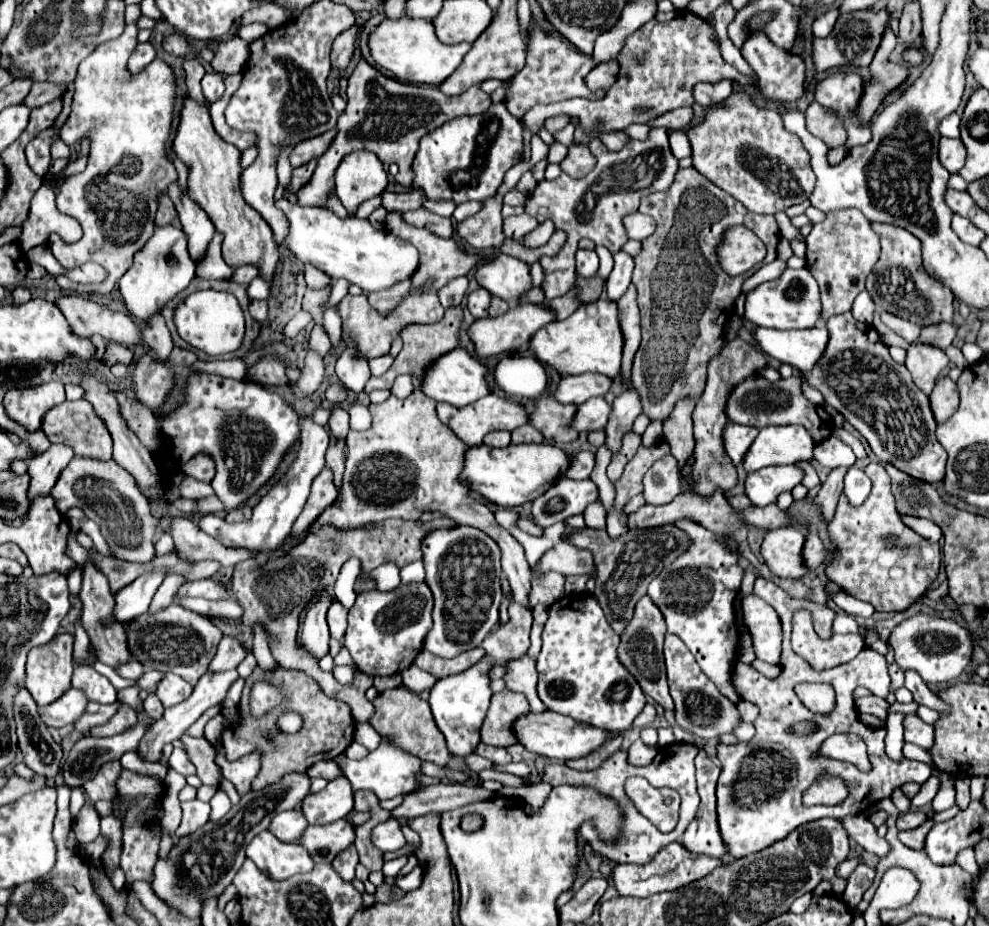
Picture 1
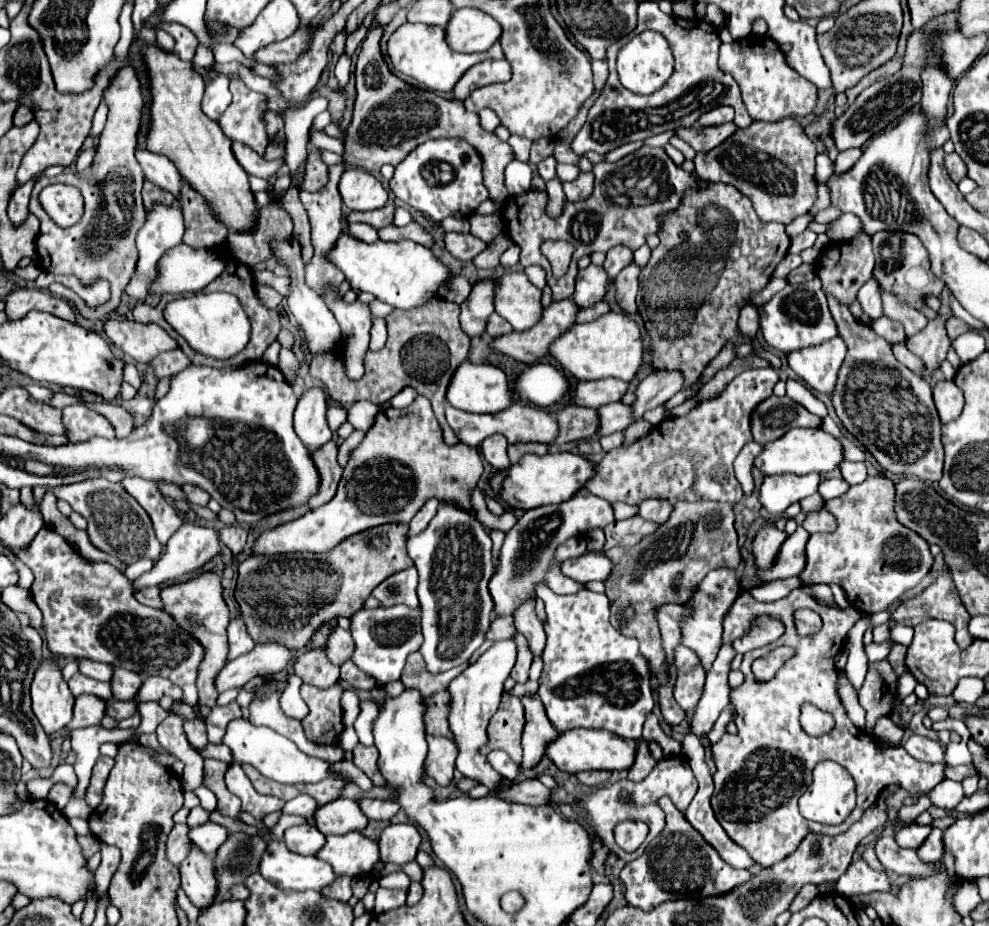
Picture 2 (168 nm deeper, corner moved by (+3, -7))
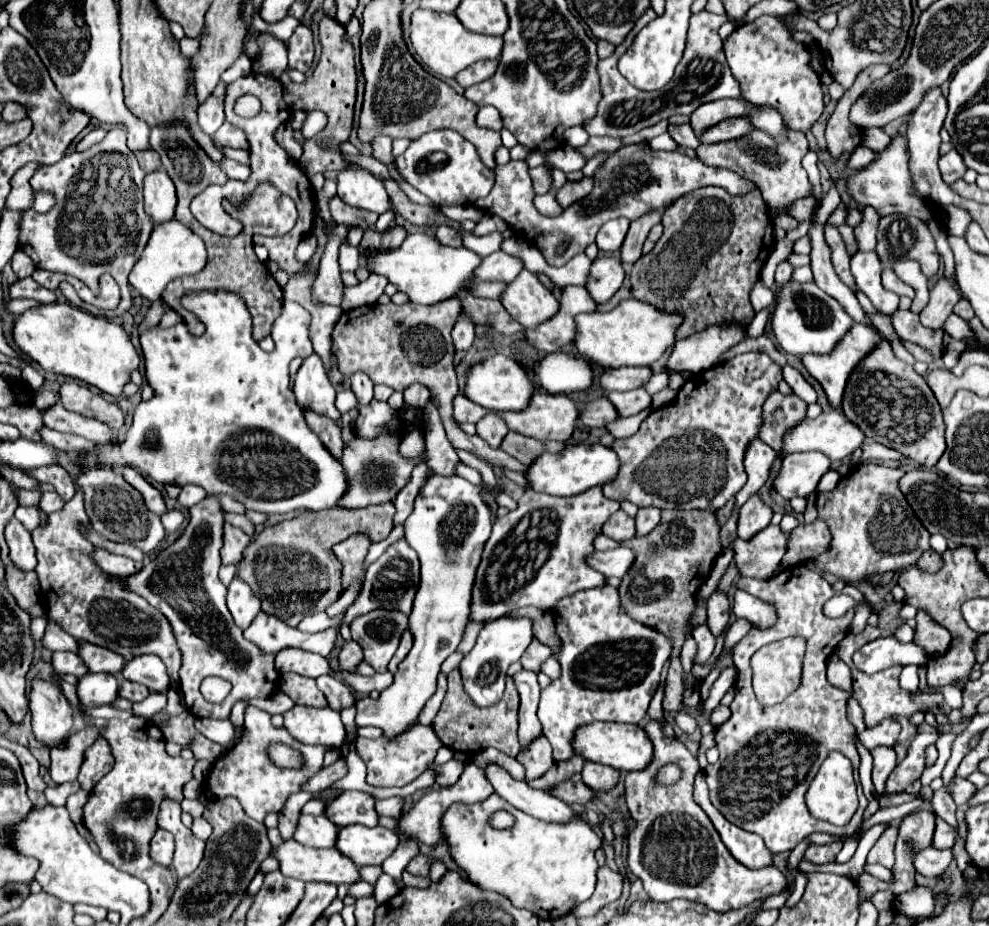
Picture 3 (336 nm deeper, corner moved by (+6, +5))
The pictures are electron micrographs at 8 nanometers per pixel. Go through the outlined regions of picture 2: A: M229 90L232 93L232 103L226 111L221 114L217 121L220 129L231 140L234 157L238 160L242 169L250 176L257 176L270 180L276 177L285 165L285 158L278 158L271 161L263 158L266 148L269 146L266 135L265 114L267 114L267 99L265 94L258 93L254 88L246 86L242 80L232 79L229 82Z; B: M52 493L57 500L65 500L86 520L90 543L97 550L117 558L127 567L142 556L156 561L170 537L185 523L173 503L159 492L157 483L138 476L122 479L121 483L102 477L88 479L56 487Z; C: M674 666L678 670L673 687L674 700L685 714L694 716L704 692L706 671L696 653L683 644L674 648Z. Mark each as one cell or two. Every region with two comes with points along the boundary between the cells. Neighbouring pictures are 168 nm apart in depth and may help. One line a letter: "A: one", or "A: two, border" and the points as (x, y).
A: two, border (233, 143), (238, 140), (262, 155)
B: two, border (121, 482), (125, 490), (145, 511), (151, 522), (155, 537), (163, 545)
C: one

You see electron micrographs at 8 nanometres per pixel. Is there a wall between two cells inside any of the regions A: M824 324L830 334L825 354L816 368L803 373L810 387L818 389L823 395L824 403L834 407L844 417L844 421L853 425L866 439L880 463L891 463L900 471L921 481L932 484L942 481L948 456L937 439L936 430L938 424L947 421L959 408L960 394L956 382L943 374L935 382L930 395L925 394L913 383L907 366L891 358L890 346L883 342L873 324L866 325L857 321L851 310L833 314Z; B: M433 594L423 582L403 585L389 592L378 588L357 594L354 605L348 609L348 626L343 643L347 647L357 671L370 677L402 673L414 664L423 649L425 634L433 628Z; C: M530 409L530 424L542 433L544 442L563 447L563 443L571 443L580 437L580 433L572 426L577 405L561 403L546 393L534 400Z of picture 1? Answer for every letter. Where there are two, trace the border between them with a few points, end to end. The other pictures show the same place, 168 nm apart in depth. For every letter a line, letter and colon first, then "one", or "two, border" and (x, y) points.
A: two, border (929, 395), (930, 408), (937, 424)
B: one
C: one

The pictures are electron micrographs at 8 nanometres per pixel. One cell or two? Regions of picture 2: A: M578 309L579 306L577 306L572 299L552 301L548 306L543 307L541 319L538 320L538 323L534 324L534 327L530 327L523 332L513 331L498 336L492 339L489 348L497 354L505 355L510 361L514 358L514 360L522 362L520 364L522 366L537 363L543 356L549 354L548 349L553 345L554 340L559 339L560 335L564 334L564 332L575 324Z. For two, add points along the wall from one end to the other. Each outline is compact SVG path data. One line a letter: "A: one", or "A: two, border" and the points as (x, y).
A: one

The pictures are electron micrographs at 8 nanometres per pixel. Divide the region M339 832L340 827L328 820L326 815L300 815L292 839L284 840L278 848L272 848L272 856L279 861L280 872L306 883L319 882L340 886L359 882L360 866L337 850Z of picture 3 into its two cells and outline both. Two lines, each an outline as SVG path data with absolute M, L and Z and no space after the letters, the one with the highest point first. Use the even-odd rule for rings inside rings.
M300 815L292 839L311 848L333 848L339 832L340 827L328 820L326 815Z
M294 839L284 840L278 848L272 848L274 856L280 865L280 872L287 877L303 880L303 882L319 882L333 884L334 886L352 885L361 880L360 866L344 856L337 847L319 849L303 846Z

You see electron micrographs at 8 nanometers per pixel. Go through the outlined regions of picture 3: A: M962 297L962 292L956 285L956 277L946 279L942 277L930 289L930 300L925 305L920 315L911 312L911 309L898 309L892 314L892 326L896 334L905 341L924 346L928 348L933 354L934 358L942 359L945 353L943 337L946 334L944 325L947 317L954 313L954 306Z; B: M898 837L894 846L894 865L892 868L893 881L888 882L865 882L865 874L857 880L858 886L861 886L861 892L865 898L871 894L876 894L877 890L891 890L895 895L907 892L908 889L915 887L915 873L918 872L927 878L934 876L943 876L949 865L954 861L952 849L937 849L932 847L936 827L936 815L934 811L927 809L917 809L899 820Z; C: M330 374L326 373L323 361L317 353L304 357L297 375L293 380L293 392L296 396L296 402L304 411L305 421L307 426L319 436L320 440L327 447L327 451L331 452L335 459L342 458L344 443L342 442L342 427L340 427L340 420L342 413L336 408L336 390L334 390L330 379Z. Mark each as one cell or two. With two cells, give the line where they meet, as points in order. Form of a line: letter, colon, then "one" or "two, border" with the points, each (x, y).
A: two, border (919, 315), (919, 320), (925, 326), (931, 328), (943, 327)
B: two, border (931, 847), (924, 847), (915, 854), (913, 865), (916, 871)
C: two, border (304, 411), (314, 410), (338, 422)

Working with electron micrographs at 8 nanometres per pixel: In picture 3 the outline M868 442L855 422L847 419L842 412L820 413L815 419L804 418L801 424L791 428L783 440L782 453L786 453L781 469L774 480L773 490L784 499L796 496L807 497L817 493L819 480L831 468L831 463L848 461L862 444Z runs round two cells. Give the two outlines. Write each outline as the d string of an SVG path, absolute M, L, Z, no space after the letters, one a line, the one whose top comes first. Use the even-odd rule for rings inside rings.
M825 412L820 413L815 419L804 418L801 424L791 428L783 440L782 453L799 453L817 451L822 452L832 462L842 463L848 461L862 444L868 442L863 435L862 430L857 427L855 422L847 419L842 412Z
M822 452L788 453L774 480L773 490L784 499L807 497L817 493L819 480L831 468L832 460Z

